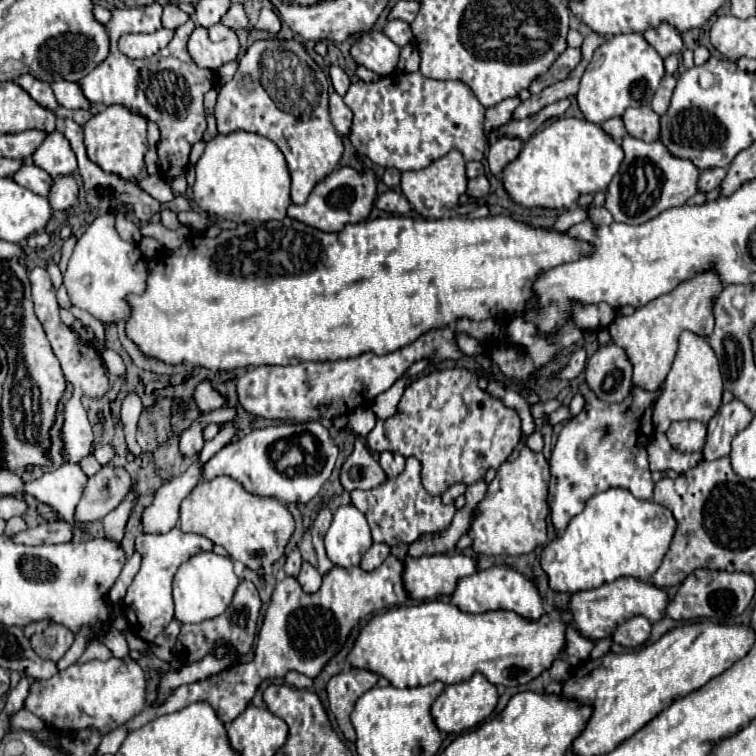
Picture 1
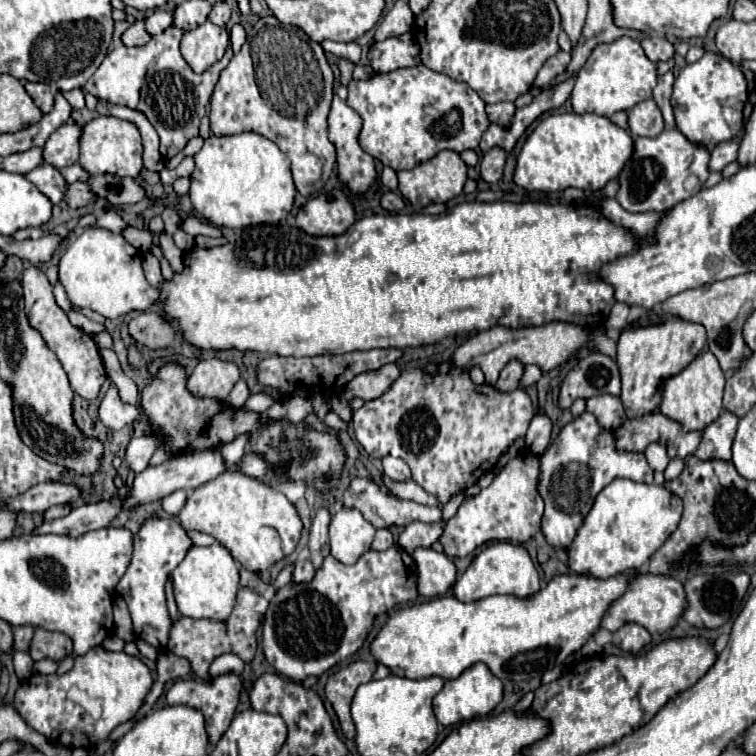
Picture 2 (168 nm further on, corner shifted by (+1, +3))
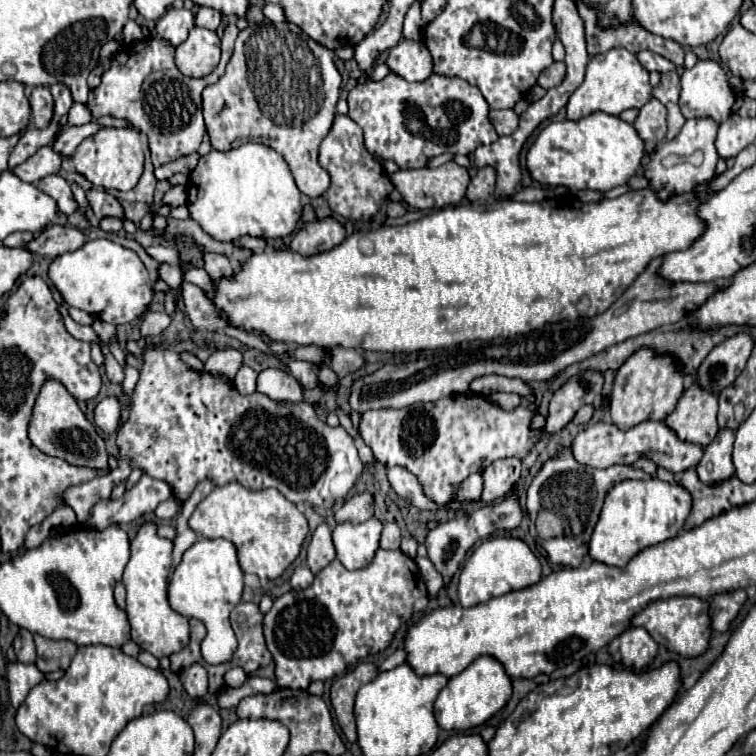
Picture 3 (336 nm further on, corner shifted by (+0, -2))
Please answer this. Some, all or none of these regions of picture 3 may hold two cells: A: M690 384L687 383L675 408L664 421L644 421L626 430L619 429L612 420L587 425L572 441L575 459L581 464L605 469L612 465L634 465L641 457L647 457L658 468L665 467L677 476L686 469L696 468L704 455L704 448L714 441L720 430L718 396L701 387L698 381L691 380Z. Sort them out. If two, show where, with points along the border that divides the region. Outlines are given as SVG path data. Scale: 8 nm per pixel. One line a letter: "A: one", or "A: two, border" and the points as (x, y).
A: two, border (663, 422), (682, 440), (694, 442), (703, 448)

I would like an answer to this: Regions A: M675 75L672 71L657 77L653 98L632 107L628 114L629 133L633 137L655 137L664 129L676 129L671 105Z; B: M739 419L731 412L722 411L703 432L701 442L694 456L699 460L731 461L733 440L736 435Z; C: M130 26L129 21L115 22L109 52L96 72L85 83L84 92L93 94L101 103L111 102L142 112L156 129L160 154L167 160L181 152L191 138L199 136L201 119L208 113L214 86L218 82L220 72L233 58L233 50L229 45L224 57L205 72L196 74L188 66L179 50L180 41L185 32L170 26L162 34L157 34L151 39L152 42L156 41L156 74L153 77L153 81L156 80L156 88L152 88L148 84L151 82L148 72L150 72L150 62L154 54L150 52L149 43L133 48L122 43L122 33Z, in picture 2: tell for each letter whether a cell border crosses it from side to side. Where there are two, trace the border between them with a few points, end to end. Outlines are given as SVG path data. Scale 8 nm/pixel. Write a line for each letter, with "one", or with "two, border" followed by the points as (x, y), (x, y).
A: two, border (652, 99), (659, 107), (665, 128)
B: one
C: one

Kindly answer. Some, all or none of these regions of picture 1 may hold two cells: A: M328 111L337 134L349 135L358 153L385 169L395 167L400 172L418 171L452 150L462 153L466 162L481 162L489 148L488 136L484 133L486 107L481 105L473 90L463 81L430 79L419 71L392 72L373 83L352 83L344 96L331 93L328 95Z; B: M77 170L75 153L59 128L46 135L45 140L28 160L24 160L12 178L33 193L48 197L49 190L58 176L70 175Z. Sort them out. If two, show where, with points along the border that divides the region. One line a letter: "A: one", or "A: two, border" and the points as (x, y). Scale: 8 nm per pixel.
A: two, border (343, 96), (344, 104), (352, 112), (349, 134)
B: two, border (29, 158), (41, 168), (53, 180)

